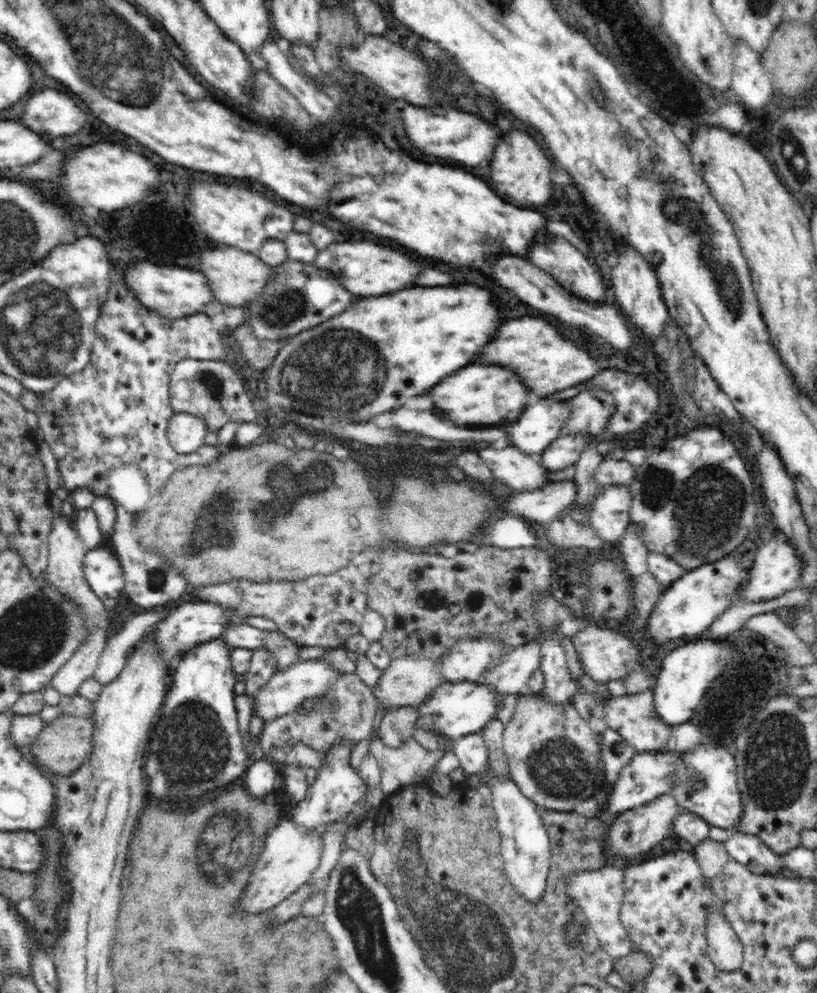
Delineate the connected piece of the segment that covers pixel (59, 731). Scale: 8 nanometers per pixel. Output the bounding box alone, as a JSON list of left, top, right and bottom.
[28,713,95,777]

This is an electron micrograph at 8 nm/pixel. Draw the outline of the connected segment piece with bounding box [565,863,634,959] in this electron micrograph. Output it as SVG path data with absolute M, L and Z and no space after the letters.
M610 863L593 871L576 871L565 884L565 893L571 900L575 901L585 914L597 941L596 945L606 951L613 959L620 959L634 953L634 947L632 947L620 920L620 906L624 892L624 871Z

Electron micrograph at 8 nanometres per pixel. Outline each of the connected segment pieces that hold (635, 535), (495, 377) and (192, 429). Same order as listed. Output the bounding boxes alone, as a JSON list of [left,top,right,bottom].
[[618,524,649,580],[429,366,528,428],[167,412,208,454]]

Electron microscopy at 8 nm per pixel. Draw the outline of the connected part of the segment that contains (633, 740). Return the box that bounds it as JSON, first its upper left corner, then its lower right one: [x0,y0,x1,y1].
[603,688,674,753]

